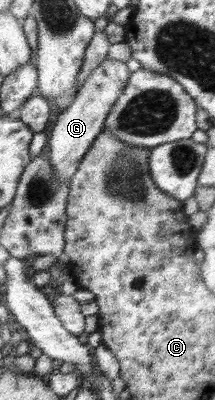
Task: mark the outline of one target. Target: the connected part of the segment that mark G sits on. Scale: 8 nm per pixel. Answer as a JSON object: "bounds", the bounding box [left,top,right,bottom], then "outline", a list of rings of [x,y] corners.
{"bounds":[46,58,130,182],"outline":[[[104,58],[77,91],[74,101],[57,116],[56,124],[50,131],[50,139],[46,145],[50,152],[52,168],[58,174],[60,182],[70,181],[76,173],[82,158],[96,141],[98,133],[102,131],[110,108],[122,95],[128,76],[130,71],[126,62]]]}

